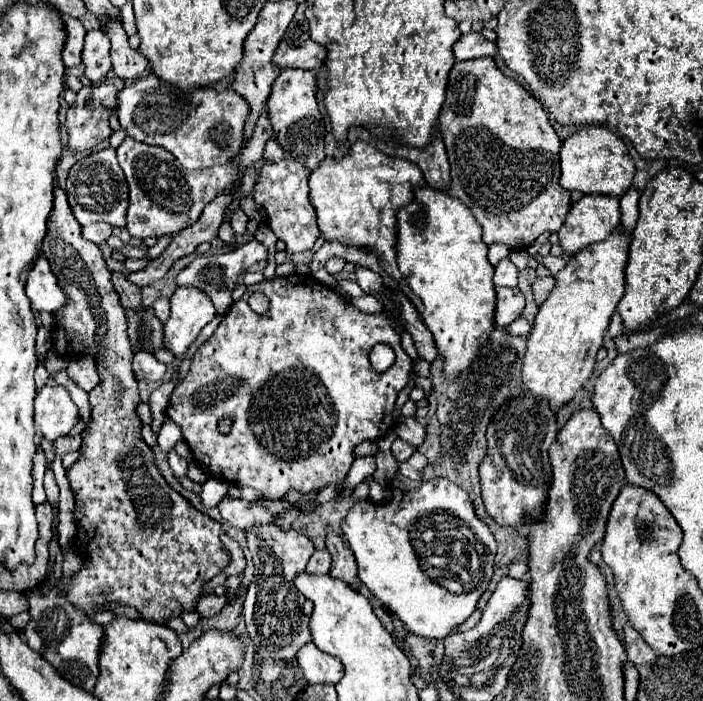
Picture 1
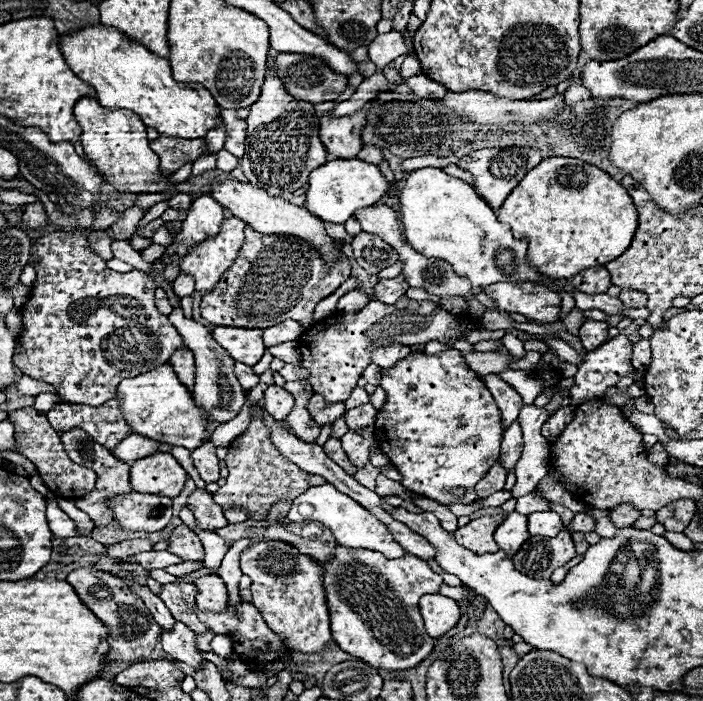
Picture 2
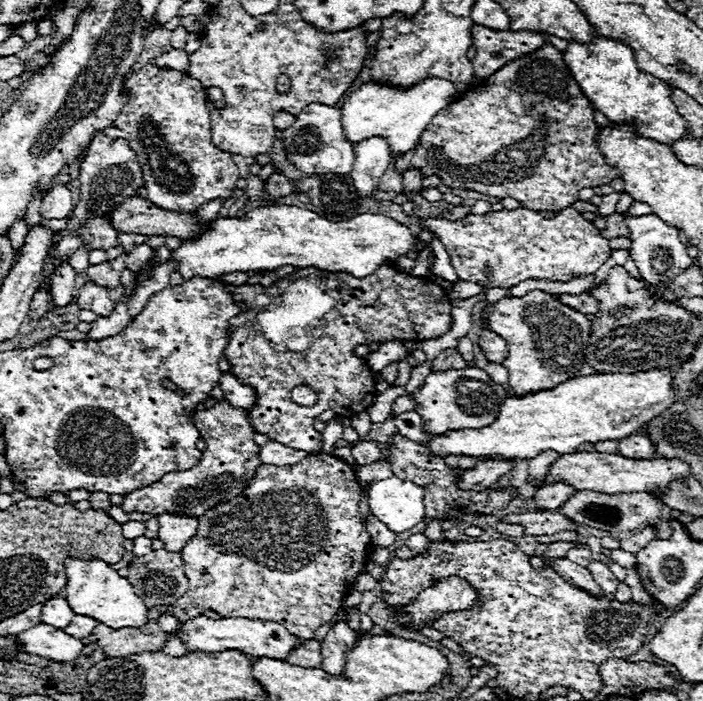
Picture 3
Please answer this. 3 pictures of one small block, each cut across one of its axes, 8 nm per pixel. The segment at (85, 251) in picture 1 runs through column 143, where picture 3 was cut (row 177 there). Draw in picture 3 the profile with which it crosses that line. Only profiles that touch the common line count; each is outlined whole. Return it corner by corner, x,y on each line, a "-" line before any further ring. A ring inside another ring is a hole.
546,44
532,54
520,56
502,66
496,74
498,84
488,78
482,82
482,90
468,90
466,98
448,104
448,108
434,116
416,148
394,158
394,168
400,174
414,168
422,176
438,176
442,184
450,188
474,190
500,200
510,196
536,212
568,208
578,200
582,188
610,184
610,180
618,178
618,170
606,164
606,158
596,146
598,126
594,122
594,108
590,100
582,96
580,86
554,46

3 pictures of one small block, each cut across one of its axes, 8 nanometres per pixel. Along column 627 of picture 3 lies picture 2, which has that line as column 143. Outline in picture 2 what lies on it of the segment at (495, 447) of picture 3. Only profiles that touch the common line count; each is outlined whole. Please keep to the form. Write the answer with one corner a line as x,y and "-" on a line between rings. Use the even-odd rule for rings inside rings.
164,364
146,374
122,380
118,384
118,394
120,394
122,416
124,420
128,420
132,434
138,434
156,442
166,442
172,446
184,446
188,450
194,450
204,442
204,430
208,426
208,420
204,418
206,414
194,404
192,394
178,380
170,364

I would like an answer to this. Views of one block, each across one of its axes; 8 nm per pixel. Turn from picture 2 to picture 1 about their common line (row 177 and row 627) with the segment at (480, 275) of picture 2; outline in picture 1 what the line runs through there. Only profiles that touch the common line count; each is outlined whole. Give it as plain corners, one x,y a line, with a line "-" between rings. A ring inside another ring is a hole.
400,472
394,474
390,482
390,498
382,500
380,504
372,500
360,500
356,506
352,506
342,520
342,534
350,546
350,550
356,556
358,564
358,578
364,582
364,586
390,610
394,612
412,634
424,636
430,640
442,640
446,638
454,626
464,622
474,610
478,598
488,590
488,584
494,574
494,556
496,556
496,540
490,532
490,528
480,522
474,514
474,506
468,498
468,494
458,488
448,478
432,478
428,482
414,482
-
450,534
458,534
458,542
464,544
468,564
458,564
458,574
450,570
450,564
454,562
448,556
438,556
436,548
446,546
454,542

